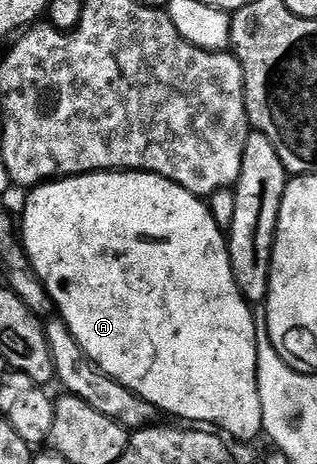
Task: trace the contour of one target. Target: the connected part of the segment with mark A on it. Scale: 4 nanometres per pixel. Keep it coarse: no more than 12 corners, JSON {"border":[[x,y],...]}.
{"border":[[161,172],[28,191],[19,238],[102,373],[264,431],[259,322]]}

